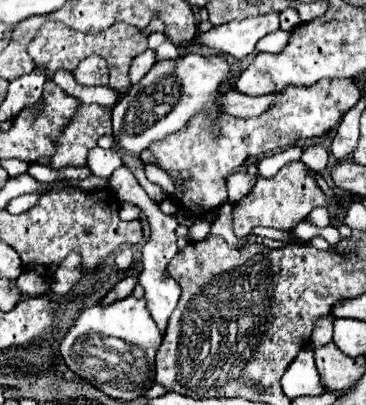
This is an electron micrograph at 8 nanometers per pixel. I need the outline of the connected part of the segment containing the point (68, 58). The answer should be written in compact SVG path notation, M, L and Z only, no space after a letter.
M47 22L47 24L43 24L39 28L37 36L33 38L33 42L27 48L27 52L33 58L35 66L45 72L47 82L53 80L53 74L57 70L75 70L81 60L85 60L85 58L89 58L93 54L105 58L105 62L109 66L109 88L113 88L113 90L119 92L117 102L131 88L131 82L129 82L131 60L135 56L139 56L141 52L145 52L145 50L147 50L147 36L143 36L137 28L133 28L129 24L123 24L123 22L109 26L107 30L103 30L99 34L93 34L93 32L85 34L85 32L77 32L77 30L69 28L69 26L65 26L61 22Z

